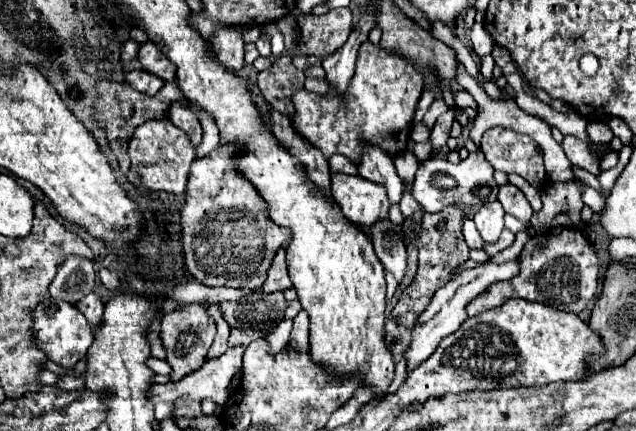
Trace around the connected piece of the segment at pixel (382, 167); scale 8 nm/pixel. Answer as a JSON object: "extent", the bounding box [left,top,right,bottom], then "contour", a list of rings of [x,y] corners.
{"extent":[358,145,404,205],"contour":[[[366,145],[364,147],[364,157],[358,163],[358,173],[364,179],[370,179],[372,183],[384,185],[392,205],[400,203],[400,197],[402,197],[402,191],[404,191],[404,183],[398,177],[392,159],[384,151],[380,151],[378,147]]]}

